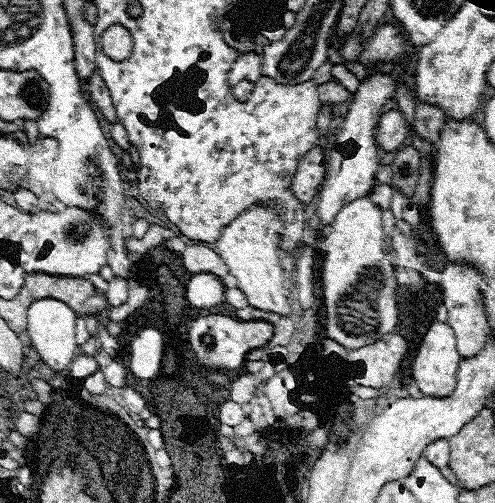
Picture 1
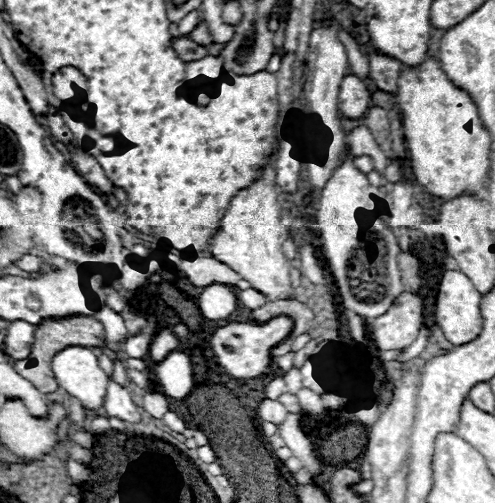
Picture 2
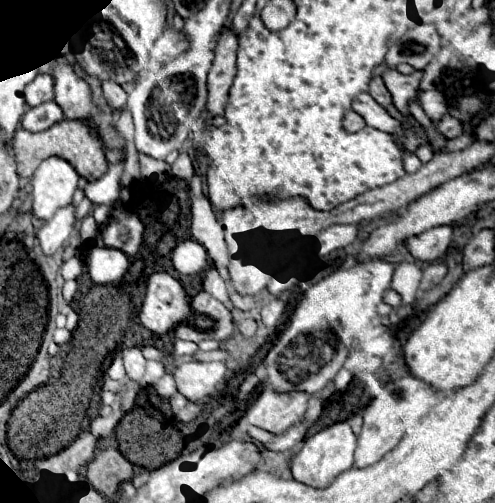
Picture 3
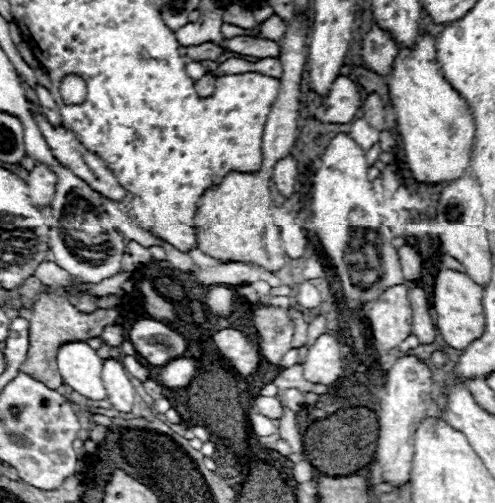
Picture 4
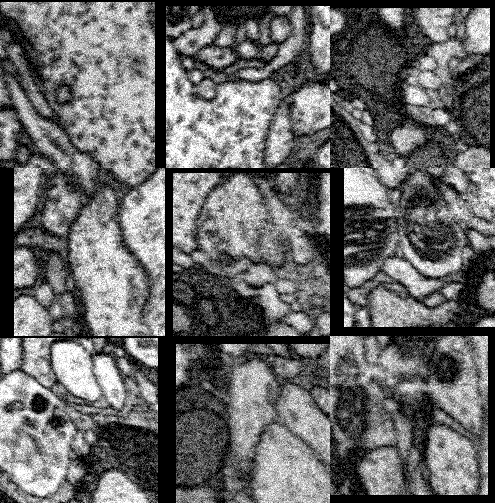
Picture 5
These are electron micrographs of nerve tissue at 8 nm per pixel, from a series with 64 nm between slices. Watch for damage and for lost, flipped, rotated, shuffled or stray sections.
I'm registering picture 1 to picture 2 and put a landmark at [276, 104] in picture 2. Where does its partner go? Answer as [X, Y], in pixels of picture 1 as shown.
[313, 116]

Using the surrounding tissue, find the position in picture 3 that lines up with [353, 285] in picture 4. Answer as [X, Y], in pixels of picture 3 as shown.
[282, 357]

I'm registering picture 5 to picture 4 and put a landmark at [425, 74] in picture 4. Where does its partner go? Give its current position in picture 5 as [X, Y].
[108, 241]

